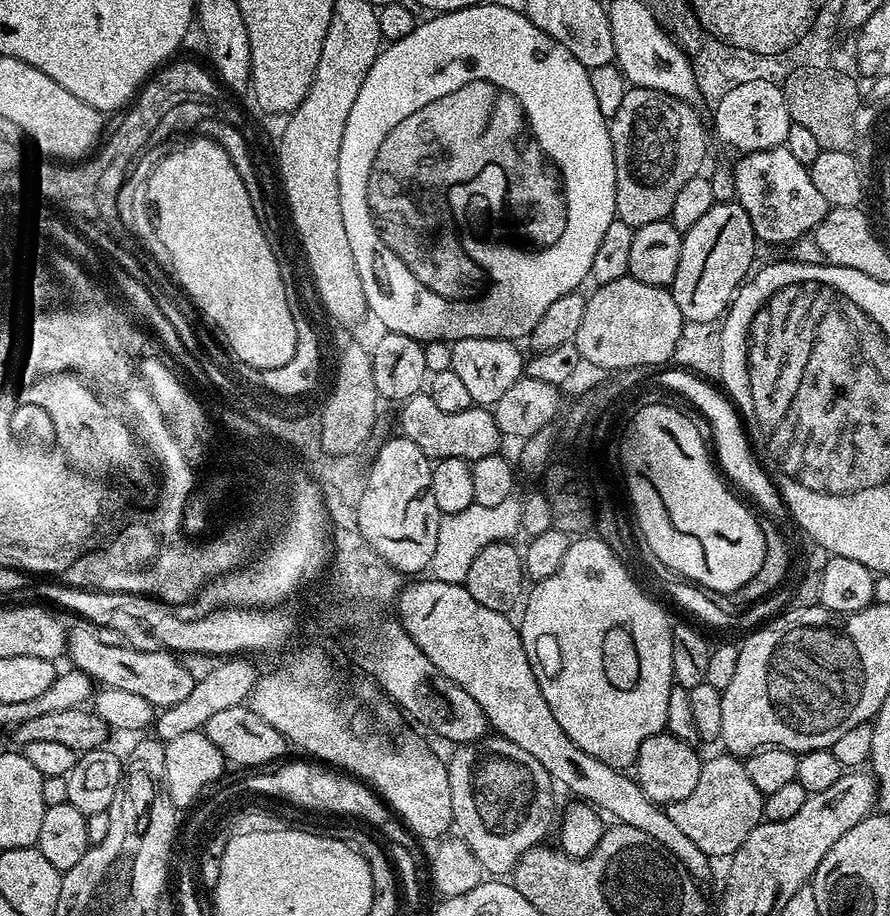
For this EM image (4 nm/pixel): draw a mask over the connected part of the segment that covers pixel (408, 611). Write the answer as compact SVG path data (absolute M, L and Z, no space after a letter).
M425 578L417 584L405 583L395 601L398 619L410 639L421 648L448 679L470 694L485 712L489 725L510 742L522 746L526 754L534 754L557 785L569 788L577 801L591 804L601 813L609 812L613 821L634 826L642 834L650 834L671 853L697 882L712 876L713 857L707 856L661 805L651 800L627 771L617 770L606 762L598 762L582 746L578 746L558 726L558 718L546 706L538 678L526 658L520 629L498 610L487 609L476 602L463 584L451 584Z

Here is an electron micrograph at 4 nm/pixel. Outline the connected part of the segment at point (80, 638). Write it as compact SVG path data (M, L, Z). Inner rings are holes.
M76 622L80 624L71 625L70 628L70 647L66 653L67 659L70 661L71 667L82 670L86 675L91 676L93 681L105 688L117 688L118 690L126 690L129 694L139 694L142 698L146 698L155 709L163 710L174 706L178 702L183 702L190 690L194 690L197 679L192 676L190 668L187 667L185 661L179 655L173 654L167 650L151 650L147 647L131 648L124 642L119 644L111 644L108 640L96 636L97 625L92 622Z

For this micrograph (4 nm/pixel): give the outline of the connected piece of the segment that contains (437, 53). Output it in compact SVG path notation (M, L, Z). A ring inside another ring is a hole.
M478 2L478 3L477 3L477 4L475 4L475 5L474 5L474 6L470 6L470 7L469 7L469 8L463 8L463 9L462 9L462 10L454 10L454 11L453 11L453 12L442 12L442 13L439 13L439 14L436 14L436 15L433 15L433 16L432 16L432 17L431 17L431 18L428 18L428 19L432 19L432 20L428 20L428 21L426 21L426 22L425 22L425 24L424 24L424 21L423 21L423 22L420 22L420 23L417 23L417 26L416 26L416 29L414 29L414 30L413 30L413 31L412 31L412 32L411 32L411 33L410 33L410 34L406 34L406 38L402 38L402 39L401 39L401 40L393 40L393 41L391 41L391 43L389 43L389 44L388 44L388 45L387 45L387 47L385 47L385 48L384 48L384 49L383 49L383 51L381 51L381 53L380 53L380 55L379 55L379 56L377 56L377 58L376 58L376 61L375 61L375 62L374 62L374 66L370 66L370 74L366 74L366 82L362 82L362 90L358 90L358 98L354 98L354 106L350 106L350 118L346 118L346 130L345 130L345 131L344 131L344 133L343 133L343 134L342 134L342 148L341 148L341 149L340 149L340 150L338 150L338 190L339 190L339 191L340 191L340 201L341 201L341 202L342 202L342 223L343 223L343 224L344 224L344 225L345 225L345 226L346 226L346 238L350 238L350 254L354 254L354 266L358 266L358 278L362 278L362 290L363 290L363 291L366 291L366 293L367 293L367 301L368 301L368 303L369 303L369 310L370 310L370 312L371 312L371 314L372 314L372 316L373 316L373 317L374 317L374 320L375 320L375 323L376 323L376 324L377 324L377 325L379 325L379 323L380 323L380 324L381 324L381 326L382 326L382 327L381 327L381 329L384 329L384 330L387 330L387 331L390 331L390 332L397 332L397 333L398 333L398 334L406 334L406 335L407 335L407 336L409 336L409 337L410 337L410 338L414 338L414 339L415 339L415 340L418 340L418 341L421 341L421 342L427 342L427 341L430 341L430 340L446 340L446 341L449 341L449 342L455 342L455 341L457 341L457 340L461 340L461 339L462 339L462 338L486 338L486 337L487 337L487 336L496 336L496 337L498 337L498 339L500 339L500 340L511 340L511 341L513 341L513 342L516 342L516 341L519 341L519 339L518 339L518 338L519 338L519 336L520 336L520 339L521 339L521 338L524 338L524 337L527 337L527 335L528 335L528 333L530 333L530 332L532 332L532 331L533 331L533 330L534 330L534 322L538 322L538 318L542 318L542 313L543 313L543 312L544 312L544 311L546 311L546 310L547 310L547 308L548 308L548 307L549 307L549 306L551 306L551 305L552 305L552 304L553 304L553 303L554 303L554 302L555 302L555 300L556 300L556 299L557 299L557 298L562 298L562 294L570 294L570 293L571 293L571 292L575 292L575 291L577 291L577 289L579 289L579 288L580 288L580 287L581 287L581 285L580 285L580 283L582 283L582 282L583 282L583 280L585 280L585 281L587 281L587 280L588 280L588 279L589 279L589 276L590 276L590 273L591 273L591 270L592 270L592 263L593 263L593 262L594 262L594 253L596 253L596 251L598 251L598 246L599 246L599 244L600 244L600 243L601 243L601 242L602 242L602 237L603 237L603 236L604 236L604 235L606 235L606 229L607 229L607 228L608 228L608 227L610 227L610 222L611 222L611 221L612 221L612 220L615 220L615 219L616 219L616 171L615 171L615 170L614 170L614 150L613 150L613 149L612 149L612 143L611 143L611 142L610 142L610 134L609 134L609 133L608 133L608 126L609 126L609 121L608 121L608 120L607 120L607 119L605 119L605 118L604 118L604 116L603 116L603 114L602 114L602 111L600 111L600 110L599 110L599 106L598 106L598 101L597 101L597 99L596 99L596 98L594 98L594 91L593 91L593 87L592 87L592 85L591 85L591 82L590 82L590 78L589 78L589 76L588 76L588 75L589 75L589 69L586 69L586 68L584 68L584 67L583 67L583 66L582 66L582 62L578 62L578 58L574 58L574 54L570 54L570 50L566 50L566 46L562 46L562 45L561 45L561 44L560 44L560 43L559 43L559 42L558 42L558 41L557 41L557 40L555 40L555 39L554 39L554 38L550 38L550 34L546 34L546 33L545 33L545 32L543 32L543 31L542 31L542 30L538 30L538 26L534 26L534 22L530 22L530 18L529 18L529 17L528 17L528 16L526 16L526 15L524 15L524 13L523 13L523 12L515 12L515 11L514 11L514 10L506 10L506 6L498 6L498 5L497 5L497 4L496 4L496 3L494 3L494 2L488 2L488 4L484 4L484 2Z

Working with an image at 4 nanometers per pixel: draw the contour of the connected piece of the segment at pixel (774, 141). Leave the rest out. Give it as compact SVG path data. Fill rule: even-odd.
M756 80L734 86L730 94L722 94L722 98L714 105L716 117L712 124L716 127L714 136L736 154L765 152L771 148L781 147L792 125L790 114L786 110L786 98L783 87L775 80Z

